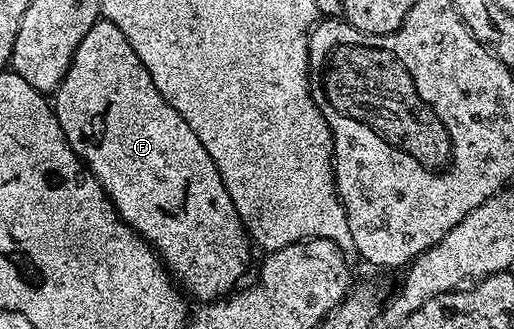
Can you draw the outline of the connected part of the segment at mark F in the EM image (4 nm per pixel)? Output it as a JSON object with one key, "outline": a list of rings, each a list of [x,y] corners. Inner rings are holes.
{"outline":[[[101,18],[87,30],[51,103],[73,153],[101,183],[121,221],[160,257],[186,297],[212,302],[238,287],[237,279],[249,264],[251,240],[235,210],[235,202],[231,202],[231,194],[227,194],[211,154],[203,150],[203,142],[195,138],[191,126],[155,90],[151,74],[147,74],[139,54],[131,50],[119,26]]]}

